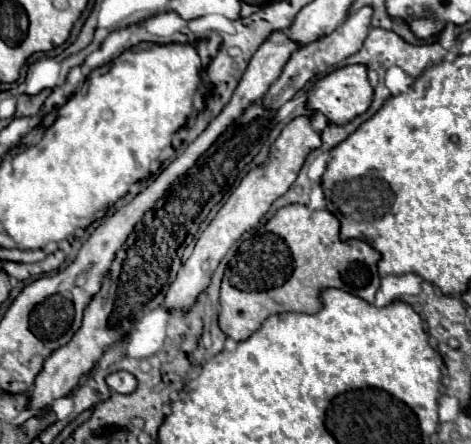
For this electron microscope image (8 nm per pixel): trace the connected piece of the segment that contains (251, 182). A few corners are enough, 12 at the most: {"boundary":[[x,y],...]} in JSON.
{"boundary":[[294,118],[198,238],[162,308],[186,312],[320,136]]}

